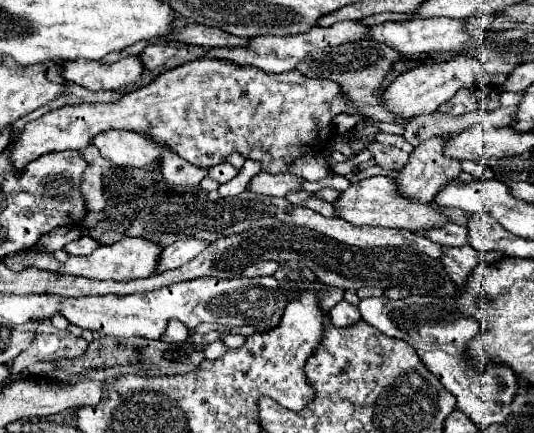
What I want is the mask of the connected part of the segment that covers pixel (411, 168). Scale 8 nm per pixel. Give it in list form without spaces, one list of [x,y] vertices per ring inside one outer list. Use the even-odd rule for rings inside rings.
[[[435,135],[415,147],[409,163],[401,169],[399,179],[395,179],[405,195],[431,201],[443,185],[457,179],[461,161],[445,157],[443,147],[447,145],[447,139],[449,135]]]

